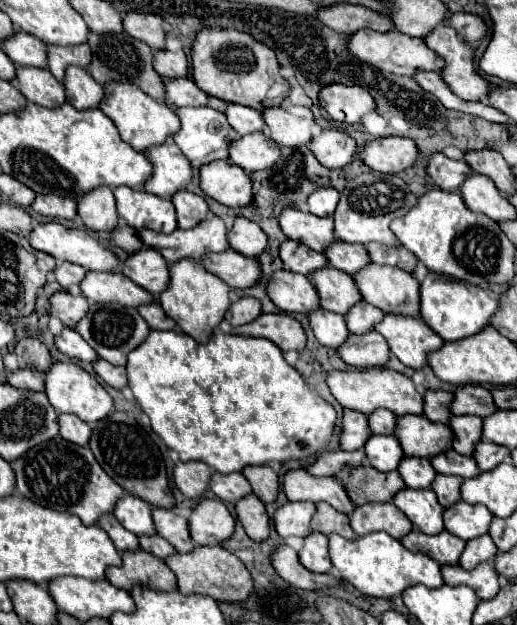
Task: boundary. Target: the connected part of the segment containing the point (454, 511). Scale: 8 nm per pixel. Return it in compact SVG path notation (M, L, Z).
M458 502L454 508L448 508L444 512L444 528L468 542L488 534L488 524L492 522L492 518L492 512L488 512L488 508L484 508L482 504L472 506Z

